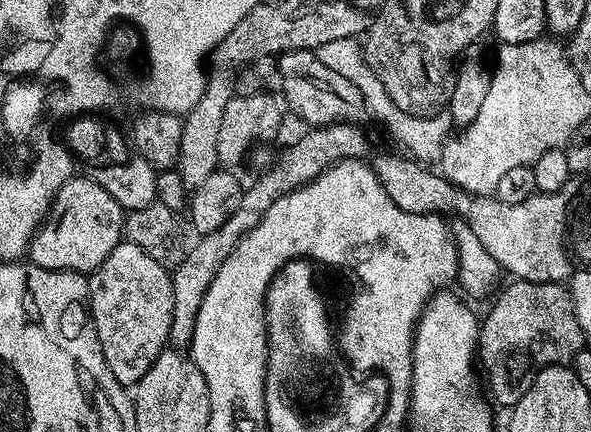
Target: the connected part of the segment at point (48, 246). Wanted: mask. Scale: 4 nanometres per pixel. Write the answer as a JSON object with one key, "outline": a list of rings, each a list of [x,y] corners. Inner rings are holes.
{"outline":[[[72,177],[54,196],[53,213],[46,216],[41,227],[30,239],[29,262],[53,271],[93,273],[124,239],[122,207],[99,185],[97,178]]]}

